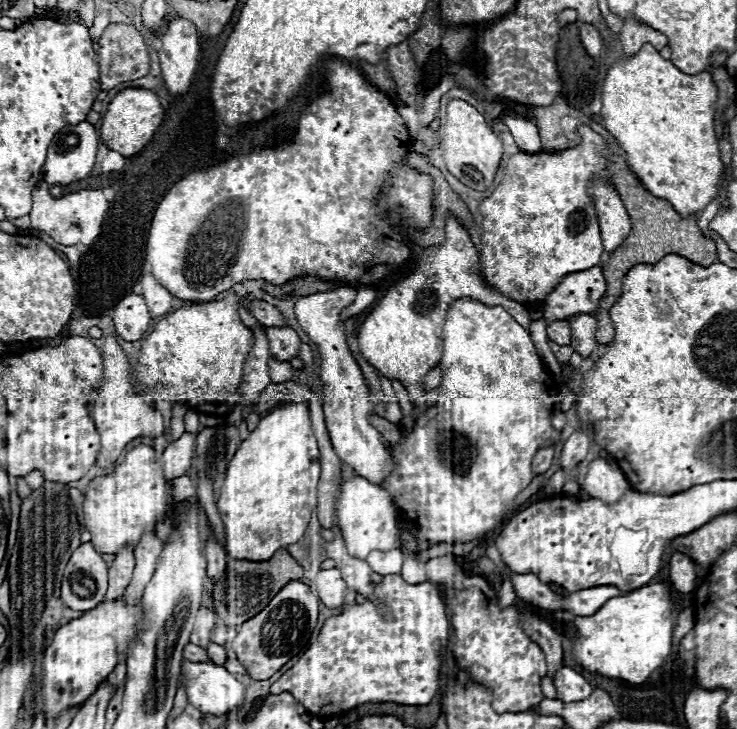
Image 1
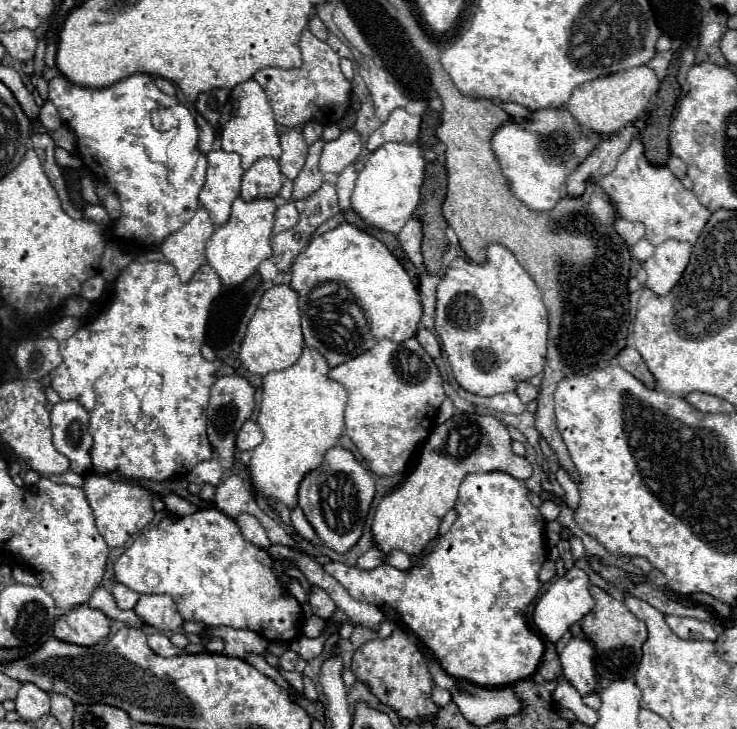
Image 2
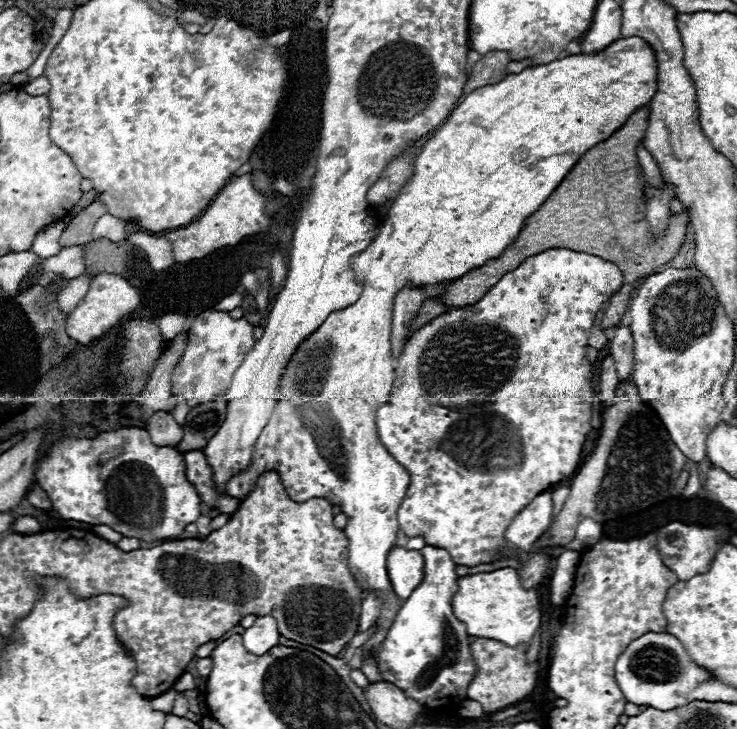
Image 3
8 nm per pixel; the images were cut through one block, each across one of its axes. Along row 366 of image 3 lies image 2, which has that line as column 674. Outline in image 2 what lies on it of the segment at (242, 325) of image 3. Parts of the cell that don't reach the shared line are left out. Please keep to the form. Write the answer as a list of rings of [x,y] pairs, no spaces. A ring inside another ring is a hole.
[[[634,138],[626,152],[620,154],[612,174],[598,180],[600,188],[610,196],[620,218],[646,224],[646,238],[658,246],[668,238],[680,238],[694,244],[710,218],[710,212],[698,202],[692,190],[686,190],[682,182],[668,170],[668,166],[656,166],[646,160],[644,144]]]

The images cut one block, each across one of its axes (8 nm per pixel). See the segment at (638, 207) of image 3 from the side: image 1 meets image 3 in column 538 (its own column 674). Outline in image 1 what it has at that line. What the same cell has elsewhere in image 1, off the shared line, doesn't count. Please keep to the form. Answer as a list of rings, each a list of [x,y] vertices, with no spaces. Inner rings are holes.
[[[608,134],[608,140],[610,140],[610,144],[614,144],[612,146],[614,154],[612,154],[612,158],[608,162],[608,168],[610,168],[610,174],[612,174],[612,184],[618,190],[618,194],[620,194],[626,210],[628,210],[628,216],[630,216],[630,222],[632,222],[632,232],[624,240],[624,246],[620,246],[620,250],[610,254],[610,262],[604,266],[604,276],[606,276],[606,282],[608,282],[608,290],[606,290],[606,298],[602,298],[602,302],[600,302],[598,312],[594,312],[594,316],[598,318],[596,340],[600,344],[612,342],[612,338],[616,334],[614,324],[610,320],[610,308],[620,298],[622,280],[624,280],[624,276],[628,274],[628,270],[632,266],[636,266],[636,264],[654,264],[666,254],[680,254],[680,256],[686,256],[688,260],[692,260],[696,264],[702,264],[702,266],[710,266],[710,264],[716,262],[716,244],[710,238],[706,238],[702,234],[702,230],[696,226],[696,216],[684,218],[674,210],[674,206],[668,200],[650,194],[646,190],[646,186],[638,180],[638,176],[628,168],[626,154],[622,156],[622,150],[620,150],[618,142],[610,134]]]

